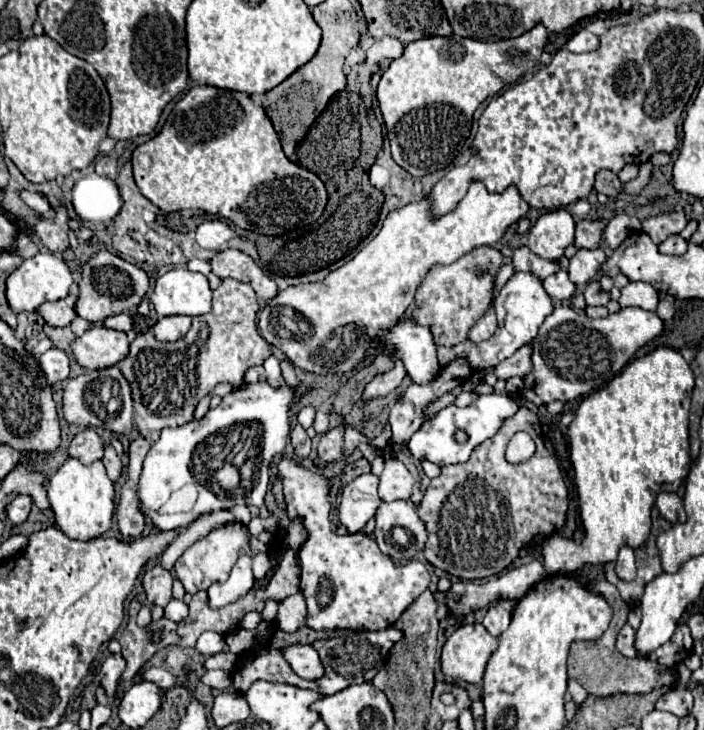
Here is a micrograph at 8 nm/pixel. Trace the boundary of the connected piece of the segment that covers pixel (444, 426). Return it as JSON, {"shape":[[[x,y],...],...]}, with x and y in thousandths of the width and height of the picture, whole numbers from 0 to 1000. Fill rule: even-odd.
{"shape":[[[716,537],[685,540],[673,553],[665,553],[659,559],[636,553],[614,575],[602,578],[594,592],[585,595],[585,600],[580,603],[580,619],[594,630],[605,627],[622,638],[662,633],[668,627],[668,619],[682,605],[699,600],[710,589],[713,578],[724,573],[733,562],[736,562],[733,548]]]}

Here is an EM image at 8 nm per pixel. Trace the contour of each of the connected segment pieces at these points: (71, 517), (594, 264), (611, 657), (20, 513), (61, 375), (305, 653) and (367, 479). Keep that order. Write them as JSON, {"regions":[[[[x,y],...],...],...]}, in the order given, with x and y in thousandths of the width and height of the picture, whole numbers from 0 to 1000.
{"regions":[[[[97,627],[82,647],[71,655],[65,663],[68,671],[68,688],[74,693],[80,721],[102,737],[102,740],[134,740],[145,734],[156,718],[159,718],[159,704],[162,704],[162,663],[153,655],[145,633],[131,633],[128,638],[119,638],[108,627]]],[[[855,340],[847,342],[821,342],[813,353],[810,353],[810,364],[807,364],[807,375],[810,384],[815,389],[835,389],[852,370],[852,364],[861,359],[861,348]]],[[[852,795],[849,800],[838,800],[838,808],[844,808],[847,814],[855,814],[855,819],[861,819],[861,825],[866,825],[869,836],[872,836],[872,847],[866,849],[866,858],[861,863],[861,868],[855,868],[855,874],[841,877],[841,879],[813,879],[810,885],[810,896],[807,896],[807,929],[818,932],[827,942],[832,942],[838,951],[847,953],[869,953],[869,951],[918,951],[932,940],[943,940],[943,937],[955,937],[957,926],[955,918],[935,912],[932,907],[923,907],[920,901],[886,901],[884,896],[878,896],[872,879],[875,879],[875,868],[878,863],[889,855],[892,847],[892,827],[881,819],[875,803],[869,803],[861,795]]],[[[26,677],[26,682],[20,682],[11,690],[9,704],[11,704],[11,710],[20,718],[31,718],[40,710],[40,704],[43,704],[43,693],[45,693],[45,682],[43,679],[34,679],[34,677]]],[[[71,477],[57,488],[57,501],[71,526],[94,521],[99,512],[99,490],[85,477]]],[[[420,882],[403,888],[403,901],[415,912],[415,918],[432,932],[452,932],[460,923],[457,904],[440,882]]],[[[514,649],[486,671],[486,688],[480,696],[483,715],[497,732],[514,729],[540,690],[543,685],[537,679],[537,652]]]]}

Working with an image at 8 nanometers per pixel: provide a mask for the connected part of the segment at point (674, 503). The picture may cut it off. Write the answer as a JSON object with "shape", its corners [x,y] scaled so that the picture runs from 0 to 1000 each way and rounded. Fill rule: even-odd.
{"shape":[[[955,674],[935,677],[932,693],[938,699],[938,707],[943,712],[949,712],[952,718],[963,718],[963,715],[972,715],[974,712],[972,690],[969,690],[969,682],[963,677],[955,677]]]}

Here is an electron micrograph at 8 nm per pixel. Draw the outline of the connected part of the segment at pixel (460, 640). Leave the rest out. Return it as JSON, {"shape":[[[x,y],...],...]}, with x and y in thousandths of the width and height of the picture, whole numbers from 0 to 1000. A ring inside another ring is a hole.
{"shape":[[[682,852],[659,855],[648,860],[628,885],[628,921],[645,932],[679,937],[685,934],[690,907],[705,888],[707,874],[702,874]]]}

